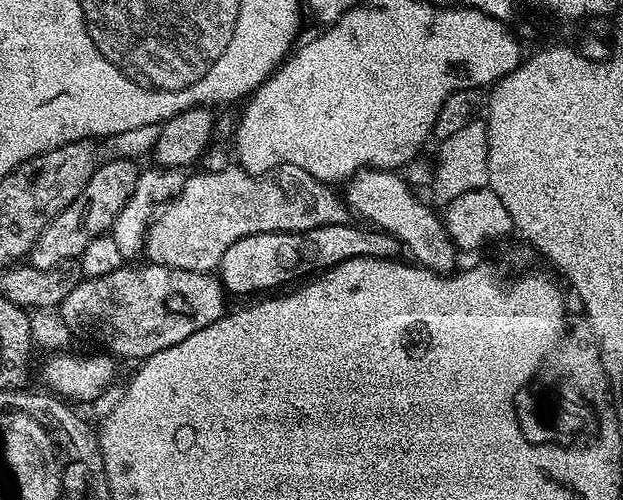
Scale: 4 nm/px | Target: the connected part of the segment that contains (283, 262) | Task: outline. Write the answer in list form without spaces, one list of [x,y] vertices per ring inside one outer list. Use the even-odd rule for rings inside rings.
[[[350,223],[350,224],[345,224],[345,225],[337,225],[337,226],[323,225],[321,227],[315,227],[314,230],[307,230],[307,232],[305,232],[305,233],[263,233],[263,234],[253,234],[253,235],[247,235],[245,238],[239,239],[237,242],[232,243],[231,246],[227,247],[227,251],[224,252],[221,264],[219,266],[219,276],[220,276],[222,285],[225,286],[226,294],[233,295],[233,293],[261,293],[261,294],[257,294],[257,295],[265,295],[265,294],[268,294],[270,291],[277,291],[277,290],[280,290],[282,287],[285,287],[285,286],[281,286],[280,287],[280,285],[285,285],[285,284],[288,283],[288,281],[297,281],[298,280],[297,282],[300,282],[302,279],[309,279],[309,278],[312,278],[314,275],[320,275],[320,274],[324,273],[326,269],[334,269],[336,265],[338,265],[339,263],[343,263],[347,259],[355,259],[356,257],[384,257],[386,259],[396,258],[398,256],[397,249],[399,250],[399,242],[398,242],[398,239],[397,239],[397,237],[395,235],[391,235],[390,233],[385,232],[385,230],[379,229],[379,228],[376,228],[376,227],[366,227],[364,224],[361,224],[361,223]]]

